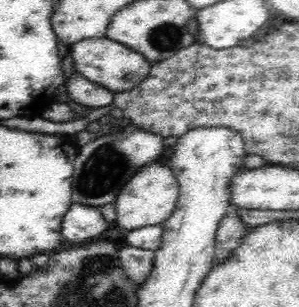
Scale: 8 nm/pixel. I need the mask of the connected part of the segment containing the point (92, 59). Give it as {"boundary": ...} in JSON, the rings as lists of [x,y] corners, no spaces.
{"boundary":[[[89,38],[74,42],[69,46],[70,56],[74,60],[74,68],[82,77],[102,85],[113,93],[126,92],[136,88],[146,80],[152,64],[143,54],[138,53],[118,42],[104,38]]]}

